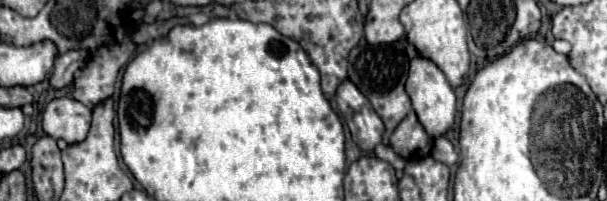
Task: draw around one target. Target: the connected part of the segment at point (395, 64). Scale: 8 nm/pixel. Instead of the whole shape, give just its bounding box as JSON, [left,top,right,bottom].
[348,42,412,145]

